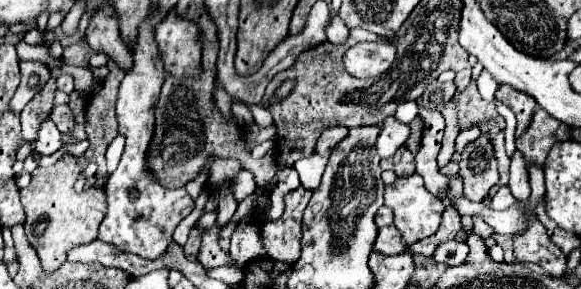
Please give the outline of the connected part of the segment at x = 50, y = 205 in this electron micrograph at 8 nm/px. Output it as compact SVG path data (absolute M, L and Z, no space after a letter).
M63 155L49 169L35 169L31 173L31 183L25 189L21 189L21 203L27 215L25 235L29 239L29 245L37 251L45 273L57 271L67 261L67 253L73 247L87 245L93 239L97 239L99 223L105 217L107 201L103 189L91 187L89 191L75 193L77 177L77 165L69 161L69 155Z

